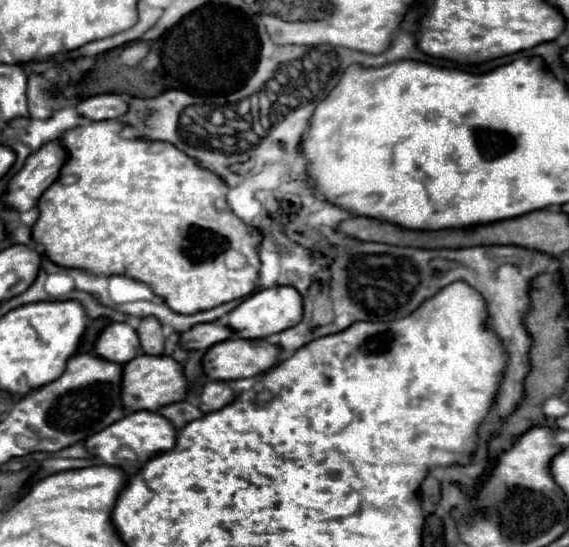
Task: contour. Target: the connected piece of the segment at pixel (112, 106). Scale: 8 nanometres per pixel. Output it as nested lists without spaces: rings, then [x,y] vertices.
[[[99,94],[83,100],[77,106],[77,112],[89,120],[113,120],[125,114],[129,104],[117,94]]]

